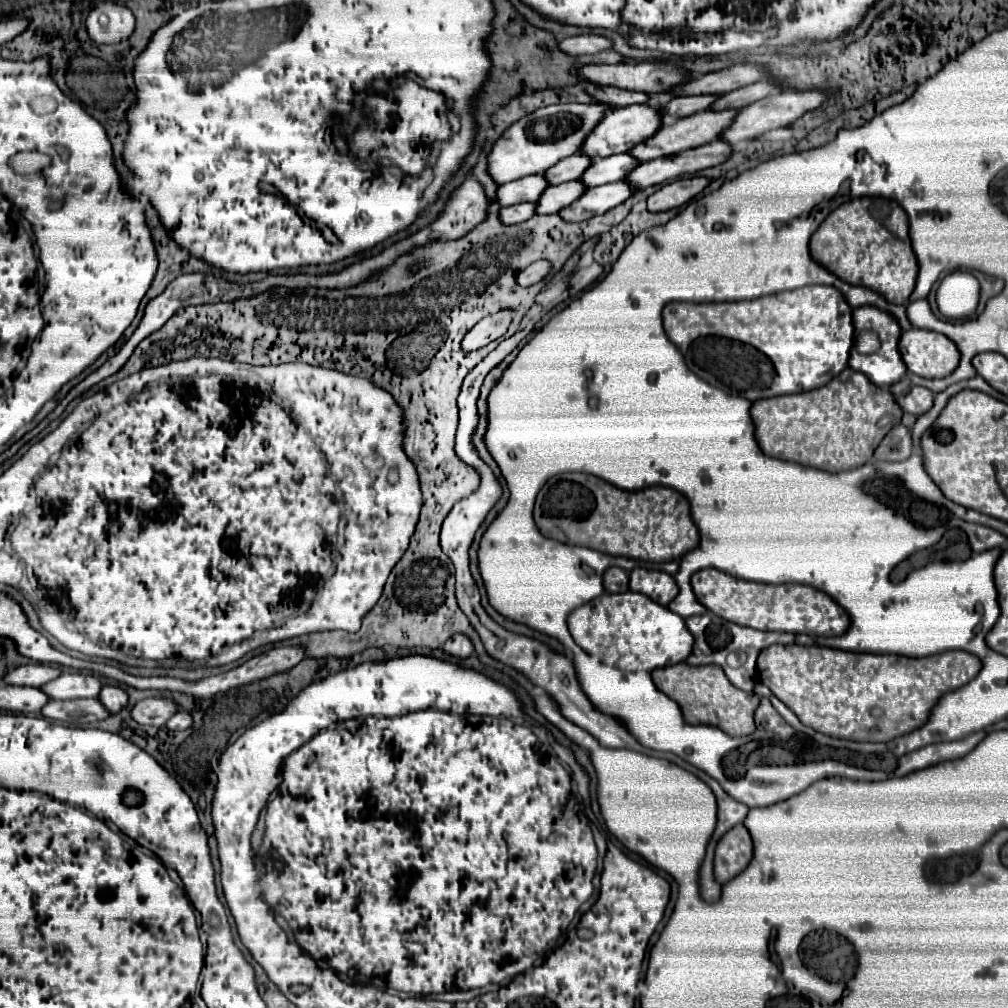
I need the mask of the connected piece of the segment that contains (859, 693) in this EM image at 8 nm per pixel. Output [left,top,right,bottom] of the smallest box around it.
[758,644,982,742]

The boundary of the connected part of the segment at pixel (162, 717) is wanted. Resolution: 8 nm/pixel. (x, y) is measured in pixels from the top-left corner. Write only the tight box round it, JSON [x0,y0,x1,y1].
[130,698,176,726]

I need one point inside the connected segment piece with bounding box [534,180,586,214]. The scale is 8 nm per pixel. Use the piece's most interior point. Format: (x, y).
(556, 197)

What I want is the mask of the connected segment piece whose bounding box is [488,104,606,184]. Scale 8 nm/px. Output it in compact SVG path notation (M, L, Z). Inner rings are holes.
M554 104L526 114L508 126L494 142L492 152L488 154L488 174L496 184L506 184L530 174L546 172L556 162L582 148L584 138L594 130L604 112L606 106L602 104ZM528 128L532 128L532 136L528 134Z

